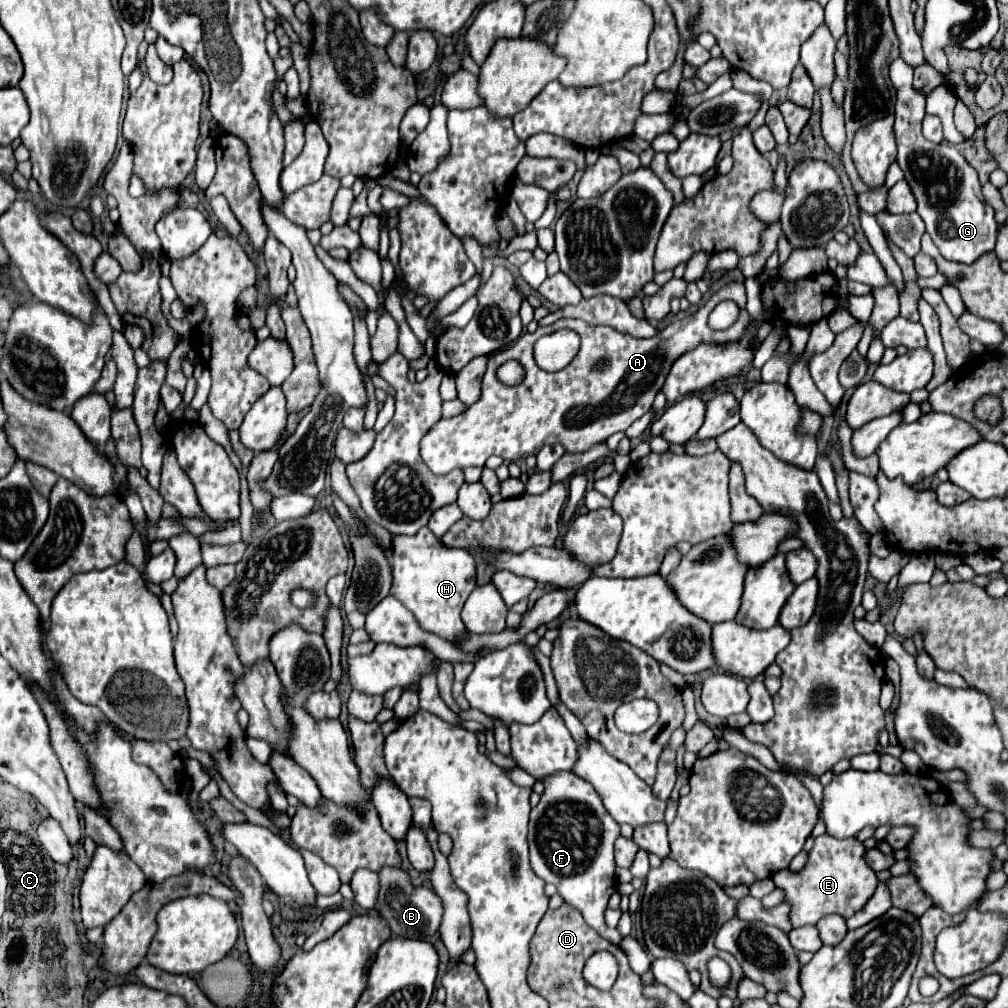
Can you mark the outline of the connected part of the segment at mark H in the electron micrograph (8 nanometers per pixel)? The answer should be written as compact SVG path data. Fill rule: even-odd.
M427 527L415 535L395 535L391 541L393 587L391 595L401 601L425 631L431 631L451 643L467 631L459 617L463 603L475 589L475 561L465 549L449 549Z

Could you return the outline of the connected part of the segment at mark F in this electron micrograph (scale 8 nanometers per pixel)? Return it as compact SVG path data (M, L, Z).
M555 773L543 779L545 793L537 807L531 809L529 821L529 861L531 869L545 883L553 883L557 893L581 911L591 929L611 943L623 937L617 929L609 929L603 921L607 901L617 891L613 843L621 835L619 825L607 813L595 787L573 773Z

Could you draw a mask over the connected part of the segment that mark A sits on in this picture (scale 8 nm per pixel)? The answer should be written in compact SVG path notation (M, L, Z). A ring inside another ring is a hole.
M731 281L693 315L671 323L651 339L635 339L611 327L589 325L581 319L559 319L549 327L539 327L535 333L525 333L511 347L495 353L489 359L481 399L465 413L451 419L441 419L429 429L421 441L421 459L433 473L445 475L455 467L483 467L491 455L509 461L525 459L535 455L543 445L551 443L561 443L569 453L587 451L591 445L605 441L609 435L625 431L633 421L651 409L675 357L681 357L701 341L737 341L751 319L745 303L745 285ZM721 301L737 303L741 313L733 327L713 331L707 325L707 317ZM559 329L573 329L581 339L581 347L565 369L549 373L537 367L533 347L541 335L549 335ZM511 359L519 361L525 369L525 377L519 385L505 385L497 379L497 369ZM599 361L603 361L603 367L595 369Z

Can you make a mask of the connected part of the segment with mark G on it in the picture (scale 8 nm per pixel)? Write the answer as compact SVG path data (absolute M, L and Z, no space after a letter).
M905 65L905 71L895 71L895 91L897 91L897 107L895 107L895 135L897 135L897 163L901 165L905 173L905 181L911 185L911 191L917 201L917 213L925 221L927 233L931 235L933 243L941 251L941 255L949 261L957 263L973 263L977 257L981 257L987 251L995 249L995 239L999 233L999 223L995 221L995 211L991 205L985 203L981 195L981 183L977 179L977 171L963 159L963 155L951 147L951 145L933 145L931 141L925 141L921 135L921 121L925 117L925 95L915 91L911 87L913 81L913 67Z

